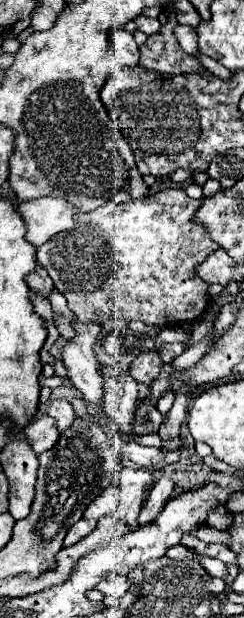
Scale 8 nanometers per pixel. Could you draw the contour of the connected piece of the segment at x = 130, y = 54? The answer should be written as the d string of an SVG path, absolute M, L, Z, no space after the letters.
M116 29L110 35L110 51L114 53L116 61L120 65L128 65L128 67L136 67L140 61L140 49L132 37L132 33L124 31L124 29Z

